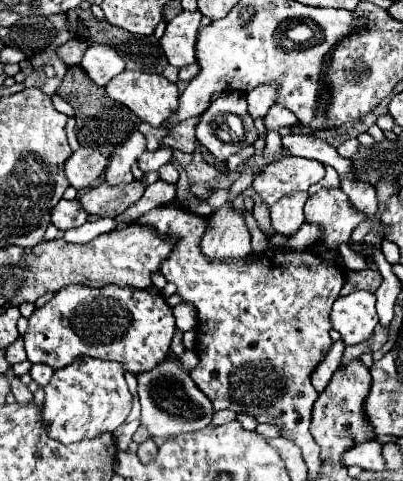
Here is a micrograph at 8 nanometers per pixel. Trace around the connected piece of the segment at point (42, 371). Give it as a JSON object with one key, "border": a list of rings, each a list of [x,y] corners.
{"border":[[[33,365],[29,375],[33,377],[33,381],[37,381],[41,387],[45,387],[53,375],[53,369],[49,365]]]}

